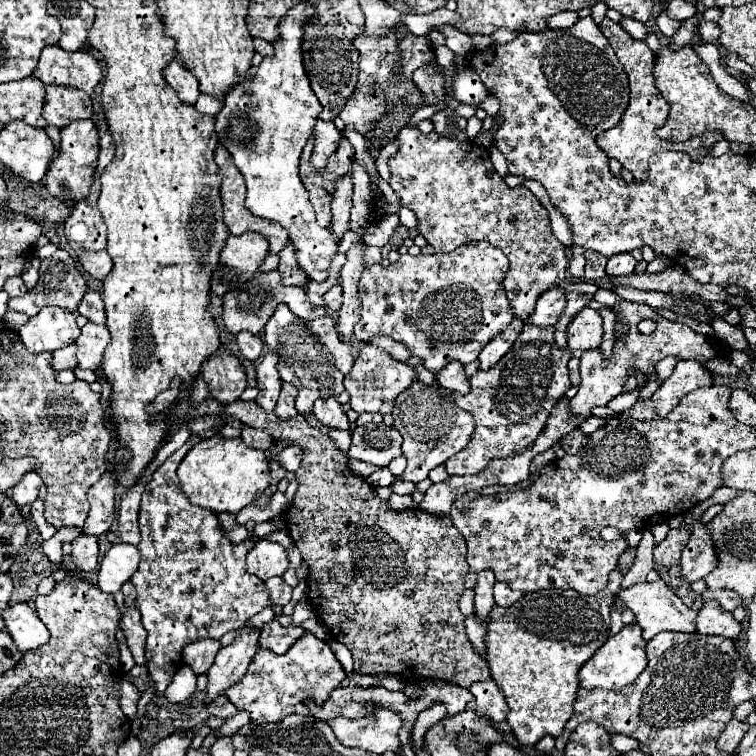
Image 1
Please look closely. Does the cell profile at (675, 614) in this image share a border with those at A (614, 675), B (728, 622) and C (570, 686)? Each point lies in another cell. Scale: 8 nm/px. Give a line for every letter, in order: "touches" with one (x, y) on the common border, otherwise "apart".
A: touches (641, 632)
B: touches (695, 621)
C: touches (615, 597)

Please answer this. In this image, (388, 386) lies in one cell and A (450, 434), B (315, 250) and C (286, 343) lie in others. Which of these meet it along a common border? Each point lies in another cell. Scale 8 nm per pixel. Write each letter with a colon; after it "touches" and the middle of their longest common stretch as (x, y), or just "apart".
A: touches (400, 393)
B: apart
C: touches (343, 384)

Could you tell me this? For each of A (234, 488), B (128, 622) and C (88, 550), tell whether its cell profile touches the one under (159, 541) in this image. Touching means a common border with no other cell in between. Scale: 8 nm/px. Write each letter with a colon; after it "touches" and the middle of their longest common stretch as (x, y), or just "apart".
A: touches (180, 487)
B: touches (146, 634)
C: apart

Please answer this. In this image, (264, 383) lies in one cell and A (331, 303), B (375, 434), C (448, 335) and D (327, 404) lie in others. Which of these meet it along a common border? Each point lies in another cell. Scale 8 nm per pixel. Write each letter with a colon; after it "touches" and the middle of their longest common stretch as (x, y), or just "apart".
A: apart
B: apart
C: apart
D: apart

